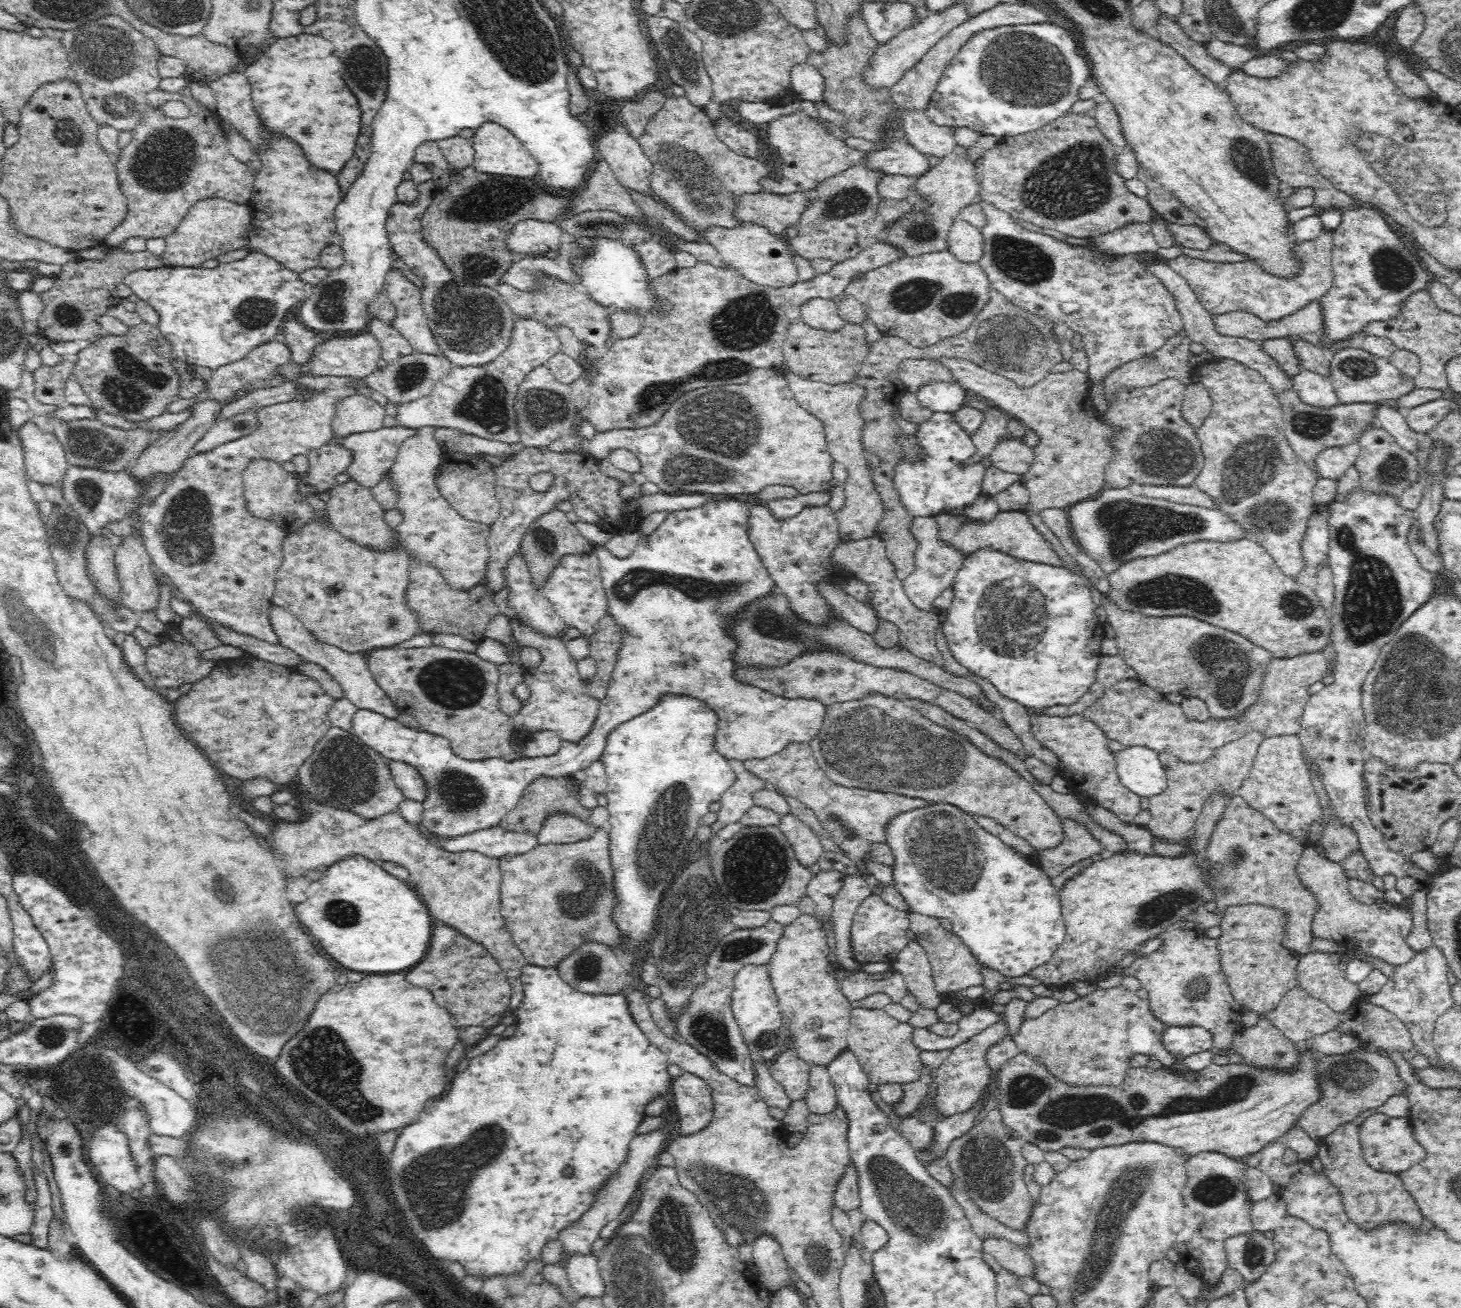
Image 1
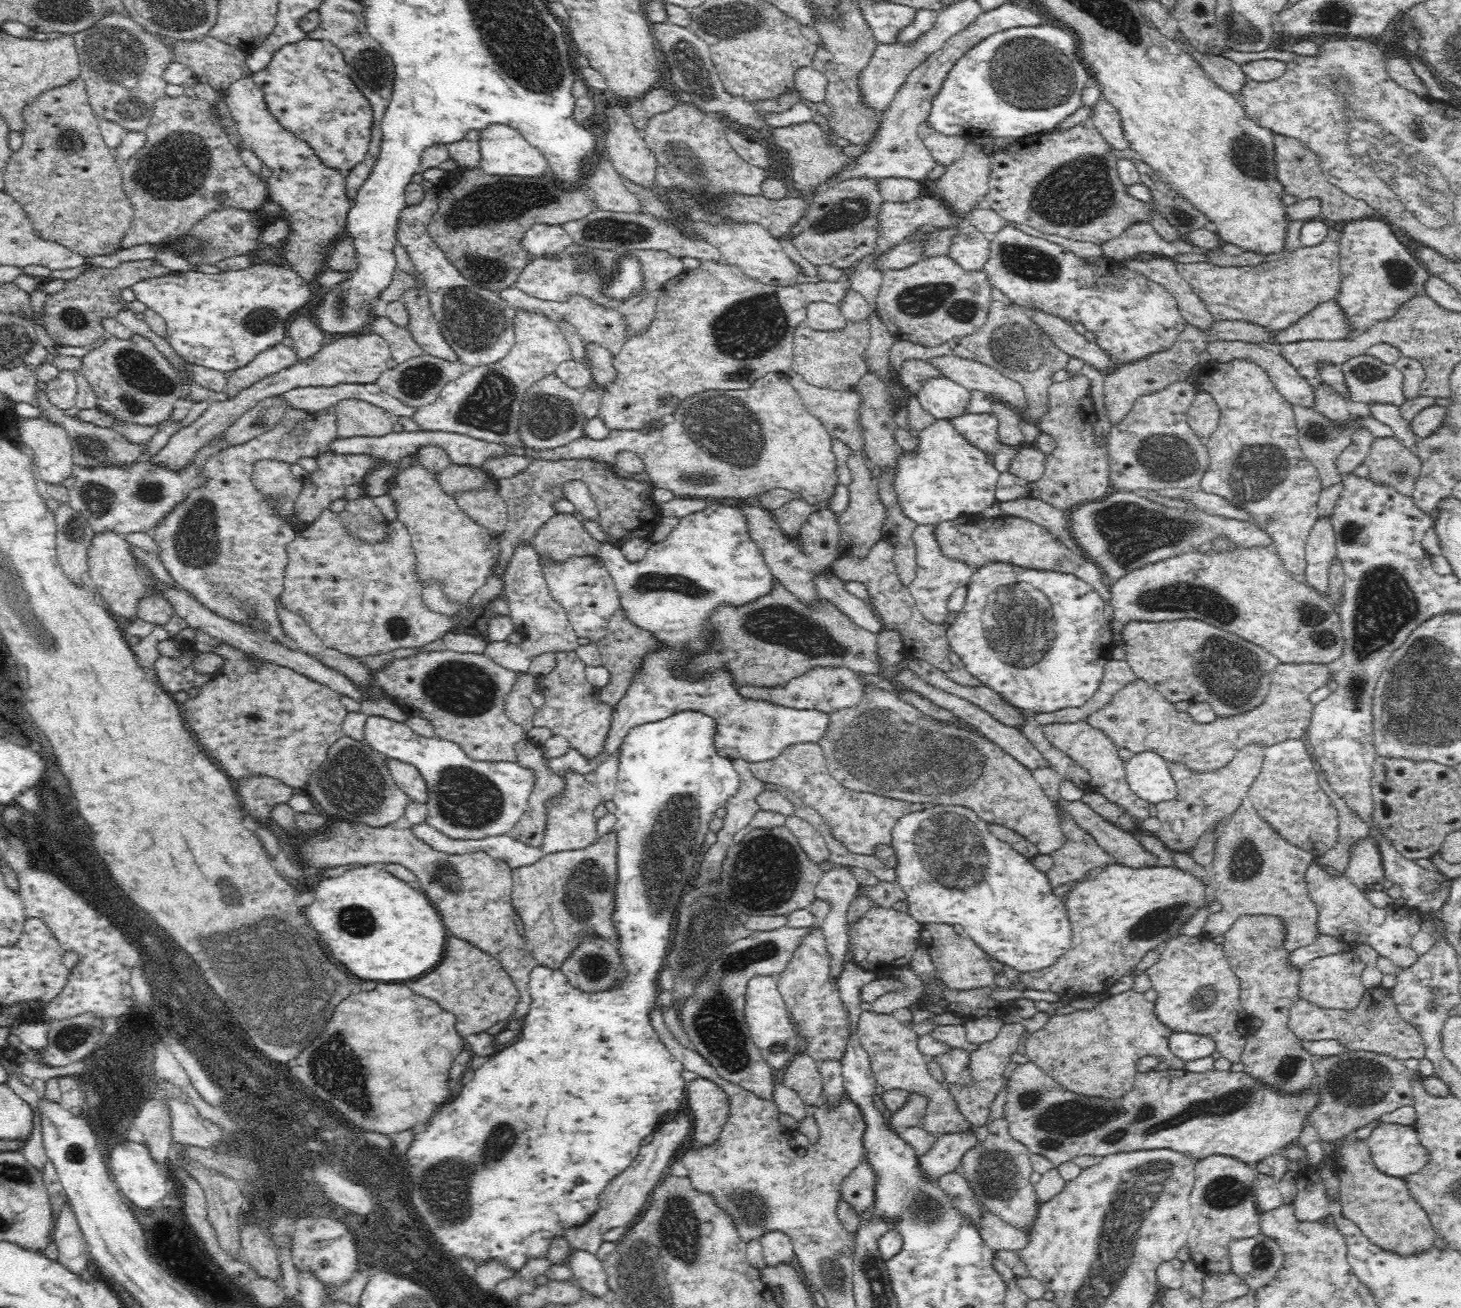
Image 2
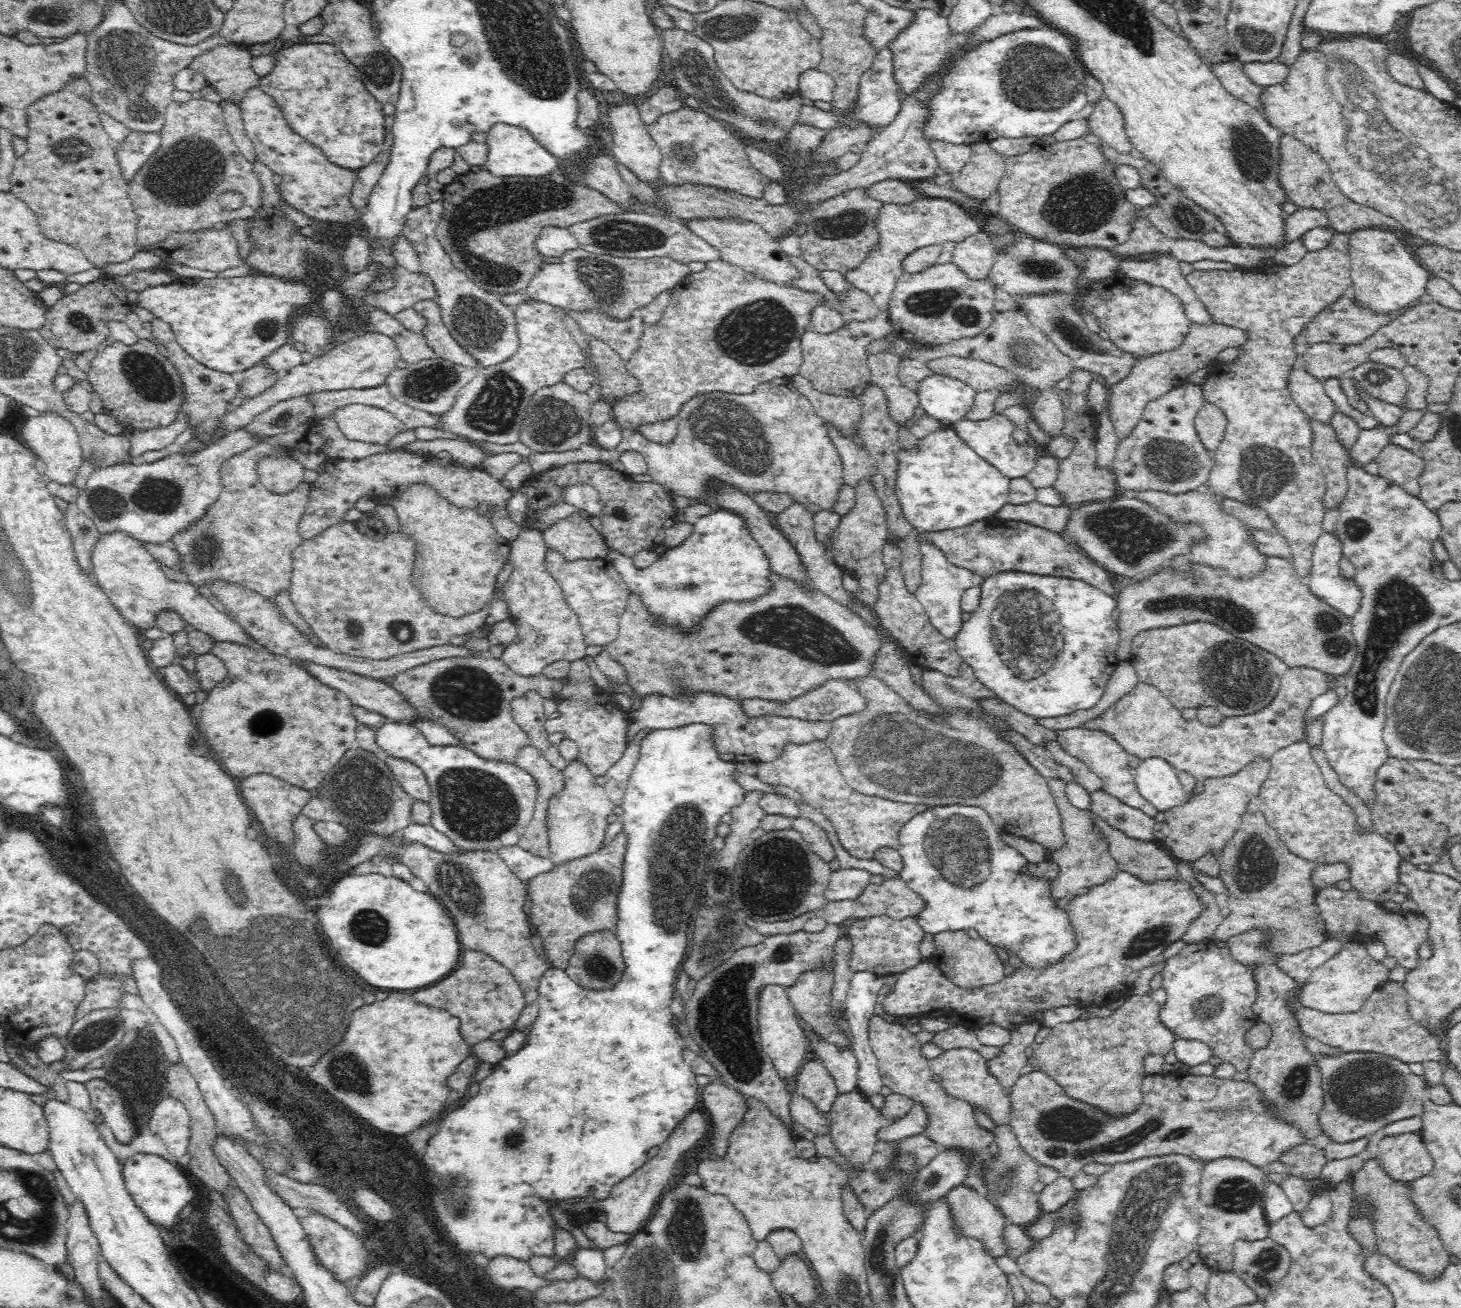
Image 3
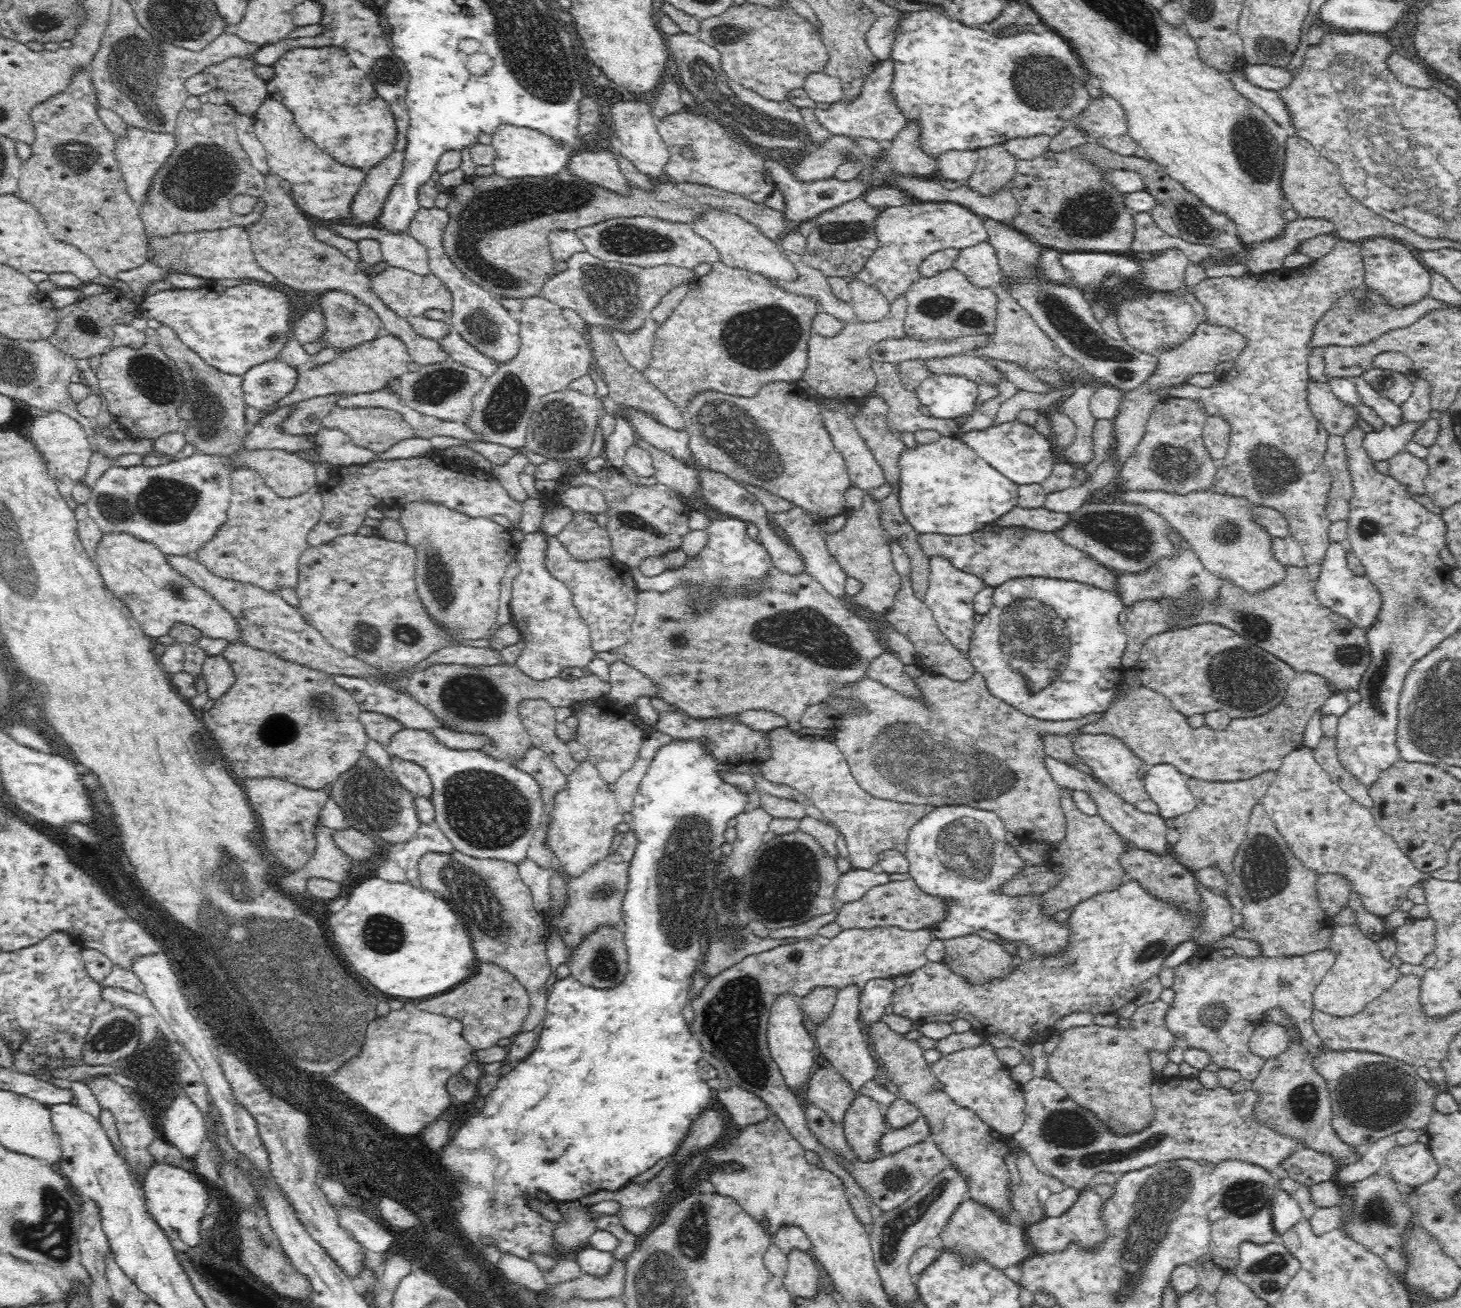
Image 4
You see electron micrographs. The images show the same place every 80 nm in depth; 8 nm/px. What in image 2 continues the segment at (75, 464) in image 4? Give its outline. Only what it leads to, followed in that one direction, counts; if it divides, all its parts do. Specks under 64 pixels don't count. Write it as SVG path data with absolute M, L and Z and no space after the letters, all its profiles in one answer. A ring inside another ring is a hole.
M26 418L18 434L31 455L34 473L48 484L60 484L71 476L70 440L56 422Z

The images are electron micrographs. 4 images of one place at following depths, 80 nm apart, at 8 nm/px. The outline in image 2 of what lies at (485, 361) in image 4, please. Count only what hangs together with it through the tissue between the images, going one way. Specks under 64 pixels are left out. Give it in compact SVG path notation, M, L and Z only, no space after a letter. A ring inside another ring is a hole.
M424 286L408 287L399 294L398 301L408 315L404 327L426 355L454 361L456 358L440 334L437 322L428 307L427 290Z

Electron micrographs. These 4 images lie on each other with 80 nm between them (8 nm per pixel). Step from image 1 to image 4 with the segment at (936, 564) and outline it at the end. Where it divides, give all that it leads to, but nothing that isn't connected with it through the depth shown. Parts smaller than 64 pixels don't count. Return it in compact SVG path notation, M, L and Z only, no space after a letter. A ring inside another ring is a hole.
M942 555L928 556L928 588L924 592L924 604L930 609L942 634L963 654L968 650L968 639L975 621L974 596L985 582L978 576L956 568Z

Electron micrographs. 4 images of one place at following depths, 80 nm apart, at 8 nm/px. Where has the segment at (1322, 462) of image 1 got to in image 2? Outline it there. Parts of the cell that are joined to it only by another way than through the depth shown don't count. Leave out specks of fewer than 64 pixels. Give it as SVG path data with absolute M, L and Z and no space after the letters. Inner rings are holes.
M1365 427L1354 432L1351 444L1334 458L1333 467L1338 476L1346 476L1361 464L1370 452L1370 442L1374 436Z

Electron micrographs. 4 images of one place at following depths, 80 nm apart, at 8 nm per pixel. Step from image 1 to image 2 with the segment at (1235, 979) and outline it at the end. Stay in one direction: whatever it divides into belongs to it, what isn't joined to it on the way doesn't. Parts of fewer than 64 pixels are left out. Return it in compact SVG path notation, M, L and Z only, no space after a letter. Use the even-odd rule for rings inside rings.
M1266 913L1239 914L1232 922L1232 926L1224 932L1222 942L1226 962L1231 972L1237 978L1239 986L1239 999L1245 1012L1255 1018L1257 1024L1249 1030L1244 1044L1240 1049L1240 1062L1244 1065L1244 1072L1272 1087L1298 1090L1315 1084L1315 1070L1313 1057L1302 1047L1298 1040L1287 1029L1287 1012L1291 1002L1298 998L1300 968L1288 961L1289 952L1283 947L1285 939L1285 923L1280 917Z

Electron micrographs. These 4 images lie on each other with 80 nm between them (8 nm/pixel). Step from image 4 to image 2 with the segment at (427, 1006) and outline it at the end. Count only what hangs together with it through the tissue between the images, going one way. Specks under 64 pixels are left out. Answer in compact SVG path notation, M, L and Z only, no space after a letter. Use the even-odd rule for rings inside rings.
M445 934L439 961L407 985L416 993L434 999L455 1017L457 1031L462 1035L488 1030L498 1021L513 1018L518 991L500 962L479 946L458 936Z

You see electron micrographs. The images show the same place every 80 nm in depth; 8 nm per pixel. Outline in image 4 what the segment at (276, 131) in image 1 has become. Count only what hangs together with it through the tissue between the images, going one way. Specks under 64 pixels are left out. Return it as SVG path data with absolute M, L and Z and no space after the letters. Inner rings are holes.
M337 46L296 47L285 51L272 65L274 74L265 81L268 96L281 102L291 113L301 134L328 153L336 163L367 170L379 166L380 160L392 152L392 138L396 136L392 113L386 102L375 93L366 72L347 57L347 51Z

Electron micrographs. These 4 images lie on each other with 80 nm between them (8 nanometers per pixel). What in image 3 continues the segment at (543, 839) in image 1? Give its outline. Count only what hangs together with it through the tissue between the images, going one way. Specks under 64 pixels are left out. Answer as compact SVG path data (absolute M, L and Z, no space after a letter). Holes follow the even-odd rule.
M572 761L561 771L564 789L553 796L547 808L548 859L551 863L563 863L602 846L607 818L615 807L604 788L584 763Z

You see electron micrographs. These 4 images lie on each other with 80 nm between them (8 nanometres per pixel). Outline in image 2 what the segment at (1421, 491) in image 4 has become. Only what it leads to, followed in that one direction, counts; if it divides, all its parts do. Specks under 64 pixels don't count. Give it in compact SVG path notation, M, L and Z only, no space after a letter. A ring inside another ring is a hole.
M1375 437L1361 464L1368 466L1368 480L1391 486L1404 496L1411 493L1420 474L1421 461L1396 438Z

